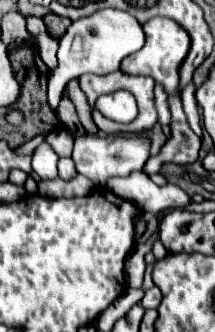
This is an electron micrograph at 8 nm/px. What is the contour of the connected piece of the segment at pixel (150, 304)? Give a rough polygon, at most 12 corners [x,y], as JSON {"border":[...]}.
{"border":[[154,285],[140,301],[144,309],[158,309],[162,293]]}

